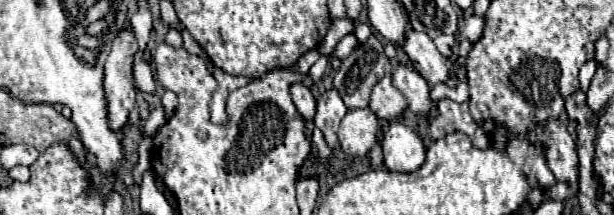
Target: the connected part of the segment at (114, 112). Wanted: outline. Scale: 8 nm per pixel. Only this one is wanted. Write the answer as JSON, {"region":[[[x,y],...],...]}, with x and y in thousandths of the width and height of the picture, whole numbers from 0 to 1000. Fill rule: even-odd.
{"region":[[[205,130],[192,149],[182,195],[182,242],[169,307],[169,437],[176,465],[179,586],[195,605],[218,502],[218,344],[215,298],[225,242],[218,158]]]}

